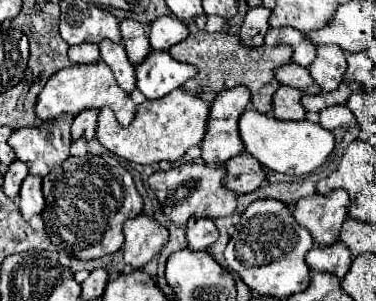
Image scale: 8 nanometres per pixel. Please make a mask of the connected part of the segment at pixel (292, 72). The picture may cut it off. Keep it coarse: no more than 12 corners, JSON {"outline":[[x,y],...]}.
{"outline":[[296,63],[274,71],[282,85],[318,95],[320,87],[310,71]]}

